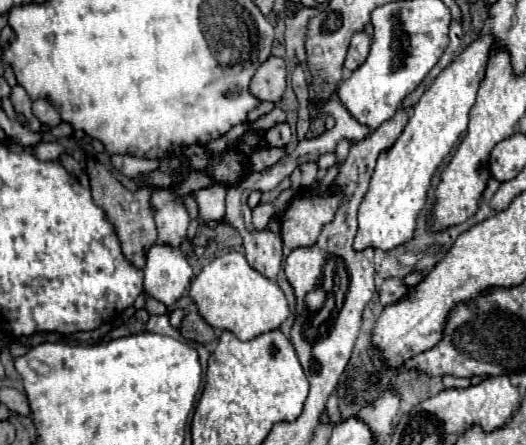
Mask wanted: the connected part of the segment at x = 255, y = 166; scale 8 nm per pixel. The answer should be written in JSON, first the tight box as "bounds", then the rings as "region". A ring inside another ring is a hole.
{"bounds":[250,149,284,171],"region":[[[260,149],[250,157],[252,163],[252,171],[262,171],[266,167],[272,167],[274,163],[278,163],[284,157],[284,149]]]}

